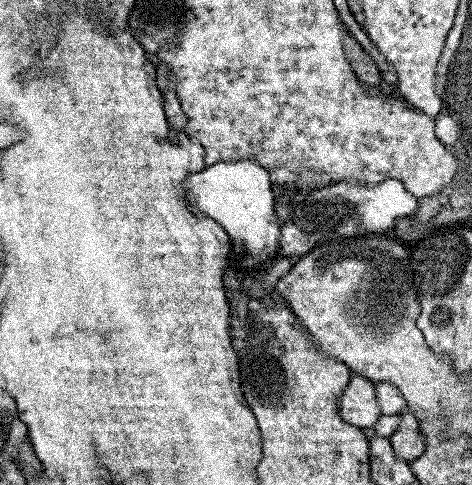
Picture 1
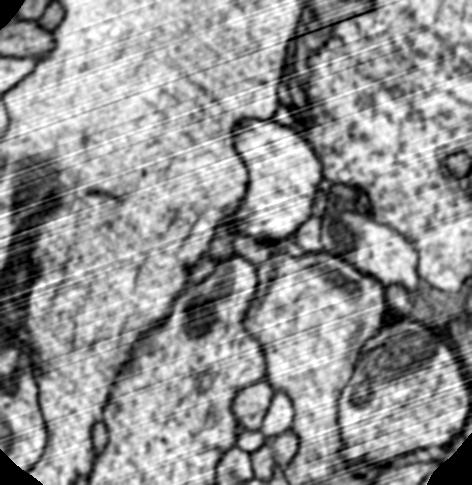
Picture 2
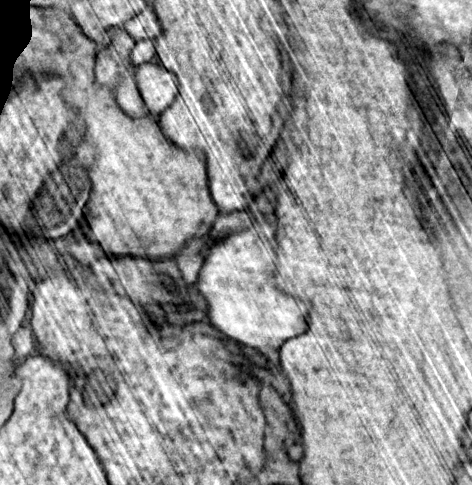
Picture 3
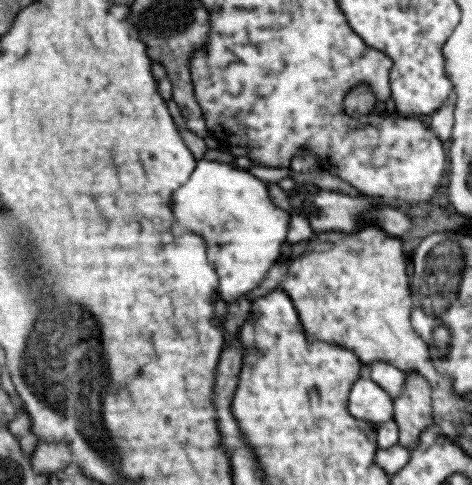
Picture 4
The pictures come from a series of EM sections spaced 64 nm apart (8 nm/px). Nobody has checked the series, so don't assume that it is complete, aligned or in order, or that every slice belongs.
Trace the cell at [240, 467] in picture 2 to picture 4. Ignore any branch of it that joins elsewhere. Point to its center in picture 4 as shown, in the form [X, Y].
[392, 460]

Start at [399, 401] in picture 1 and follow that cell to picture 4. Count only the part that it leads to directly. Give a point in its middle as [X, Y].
[390, 378]

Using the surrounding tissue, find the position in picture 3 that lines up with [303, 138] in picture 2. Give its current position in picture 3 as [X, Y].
[242, 345]

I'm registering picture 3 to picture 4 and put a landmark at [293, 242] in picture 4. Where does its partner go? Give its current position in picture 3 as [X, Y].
[197, 257]

